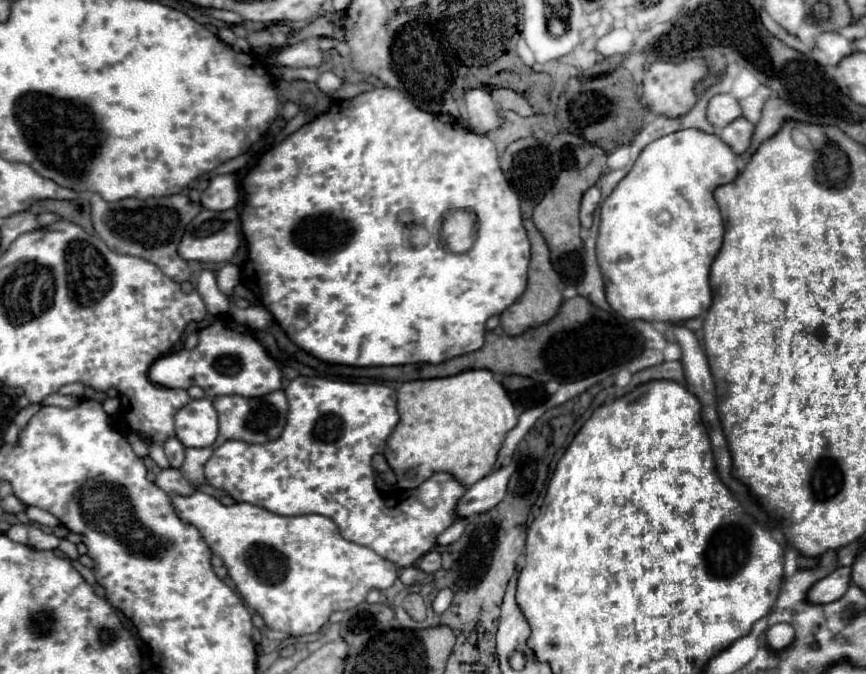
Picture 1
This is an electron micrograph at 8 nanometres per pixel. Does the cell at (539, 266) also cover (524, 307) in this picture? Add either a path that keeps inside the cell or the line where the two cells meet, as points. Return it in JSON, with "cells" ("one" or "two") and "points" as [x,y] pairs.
{"cells":"one","points":[[542,290]]}

